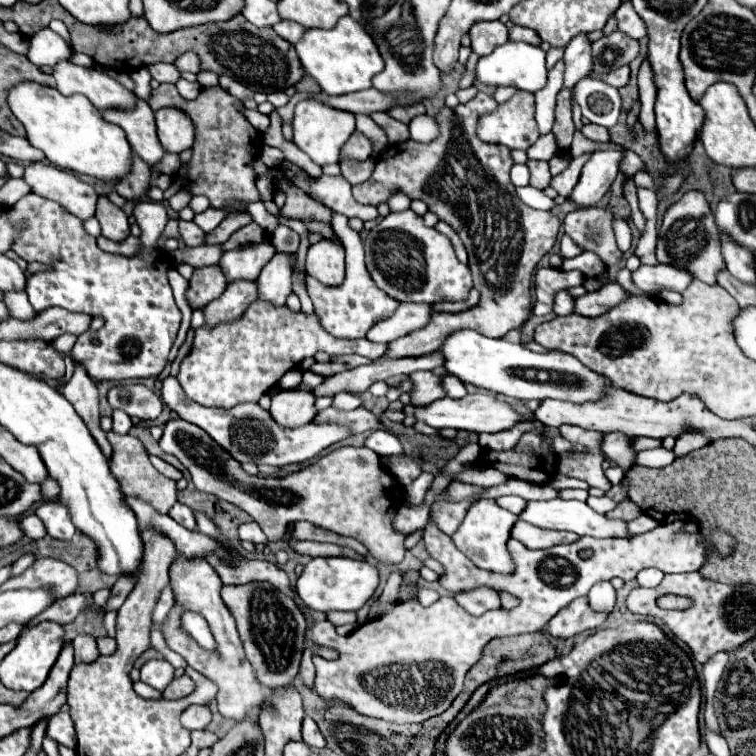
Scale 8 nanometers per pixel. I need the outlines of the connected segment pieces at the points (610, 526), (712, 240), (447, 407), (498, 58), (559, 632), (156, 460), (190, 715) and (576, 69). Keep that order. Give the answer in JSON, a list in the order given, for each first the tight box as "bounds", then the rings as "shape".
[{"bounds":[520,499,634,539],"shape":[[[552,499],[552,501],[528,501],[528,507],[524,513],[520,513],[522,521],[528,521],[532,525],[544,527],[544,529],[558,529],[558,531],[572,531],[576,535],[590,535],[596,539],[608,539],[608,537],[620,537],[628,539],[634,533],[628,531],[626,521],[622,519],[608,519],[606,515],[596,513],[582,501],[564,501],[564,499]]]},{"bounds":[656,191,726,285],"shape":[[[700,191],[684,193],[682,199],[676,201],[666,211],[664,223],[658,235],[656,257],[658,257],[658,263],[690,271],[694,279],[700,279],[702,283],[708,283],[708,285],[716,285],[716,275],[726,265],[720,253],[720,233],[714,223],[714,215],[710,211],[706,197]]]},{"bounds":[404,393,536,433],"shape":[[[482,393],[466,395],[462,399],[444,397],[440,401],[434,401],[428,407],[406,405],[404,415],[422,419],[428,425],[432,425],[434,429],[462,429],[462,431],[470,431],[470,433],[500,433],[500,431],[508,431],[508,429],[516,427],[522,421],[536,421],[534,415],[522,415],[510,403],[500,401],[500,399],[492,397],[492,395],[482,395]]]},{"bounds":[476,41,546,93],"shape":[[[506,41],[504,45],[496,47],[488,57],[480,57],[476,65],[476,77],[486,85],[512,85],[516,89],[524,89],[530,93],[536,93],[544,89],[546,85],[546,51],[542,51],[536,45],[528,43],[514,43]]]},{"bounds":[548,597,606,639],"shape":[[[586,597],[574,599],[568,607],[560,609],[560,613],[556,617],[552,617],[548,631],[552,637],[558,639],[568,639],[576,633],[588,631],[588,629],[596,629],[606,621],[604,613],[594,613],[588,605]]]},{"bounds":[150,457,182,479],"shape":[[[150,457],[150,461],[152,461],[152,465],[164,475],[164,477],[168,477],[168,479],[180,479],[182,475],[176,471],[176,467],[172,467],[170,463],[166,463],[166,461],[162,461],[160,457]]]},{"bounds":[180,705,212,731],"shape":[[[190,705],[180,721],[182,725],[188,729],[188,731],[194,731],[194,729],[206,729],[206,725],[210,723],[212,719],[212,713],[210,713],[210,707],[208,705]]]},{"bounds":[564,33,592,89],"shape":[[[586,33],[576,35],[564,53],[564,87],[572,89],[582,77],[592,71],[592,49]]]}]

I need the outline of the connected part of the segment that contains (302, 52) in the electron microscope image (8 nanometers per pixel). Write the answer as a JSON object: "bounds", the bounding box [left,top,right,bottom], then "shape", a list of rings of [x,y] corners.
{"bounds":[296,17,384,95],"shape":[[[342,17],[334,29],[308,29],[296,43],[296,53],[302,67],[310,77],[316,79],[320,89],[328,95],[344,95],[372,87],[372,77],[384,69],[384,59],[366,33],[366,29],[352,17]]]}

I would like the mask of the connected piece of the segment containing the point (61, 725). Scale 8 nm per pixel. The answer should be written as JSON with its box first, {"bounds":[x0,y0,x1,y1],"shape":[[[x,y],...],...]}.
{"bounds":[48,713,76,749],"shape":[[[58,713],[48,721],[48,735],[56,741],[62,743],[70,749],[76,747],[76,729],[74,729],[74,721],[70,717],[70,713]]]}

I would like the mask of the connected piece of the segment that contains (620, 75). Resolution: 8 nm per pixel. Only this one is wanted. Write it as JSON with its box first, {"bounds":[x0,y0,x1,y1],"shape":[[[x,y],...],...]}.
{"bounds":[590,65,630,87],"shape":[[[624,65],[624,67],[616,69],[616,71],[608,73],[608,75],[598,75],[598,73],[590,73],[590,77],[594,77],[594,79],[602,79],[602,81],[610,83],[612,87],[624,87],[624,85],[628,83],[628,79],[630,79],[630,67],[628,67],[628,65]]]}

